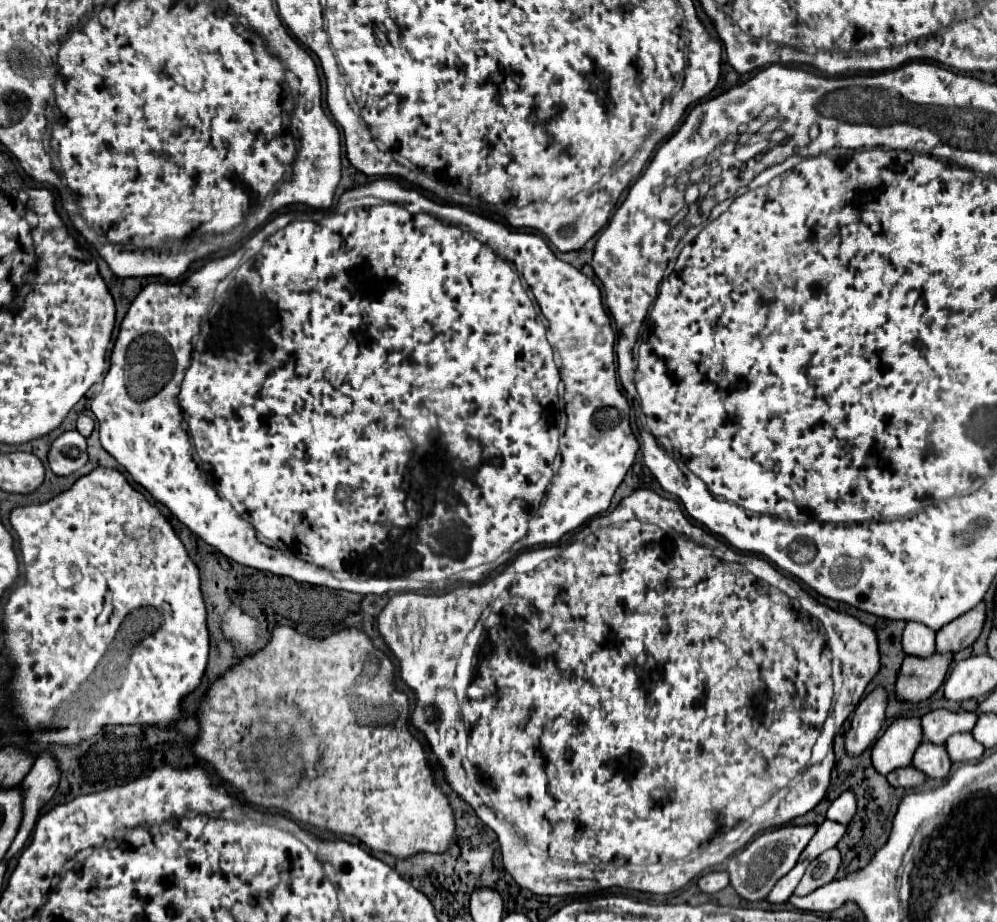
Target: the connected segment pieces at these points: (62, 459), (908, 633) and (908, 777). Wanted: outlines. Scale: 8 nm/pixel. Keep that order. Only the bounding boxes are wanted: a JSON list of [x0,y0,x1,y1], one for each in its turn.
[[48,431,86,475],[902,623,936,657],[886,765,926,789]]

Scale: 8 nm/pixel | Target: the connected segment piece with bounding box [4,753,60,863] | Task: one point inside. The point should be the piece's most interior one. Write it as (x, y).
(39, 785)

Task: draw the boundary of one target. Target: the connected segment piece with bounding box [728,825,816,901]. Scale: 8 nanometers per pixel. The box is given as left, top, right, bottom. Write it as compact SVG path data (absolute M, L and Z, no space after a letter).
M804 825L804 827L780 827L774 831L766 831L760 837L756 837L752 843L748 843L738 855L734 855L728 863L728 873L730 873L730 885L734 891L744 897L746 901L760 901L764 899L770 889L776 885L778 879L782 879L796 863L812 835L816 833L814 825Z

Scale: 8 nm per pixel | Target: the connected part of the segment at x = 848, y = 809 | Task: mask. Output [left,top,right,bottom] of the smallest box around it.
[826,791,856,823]

